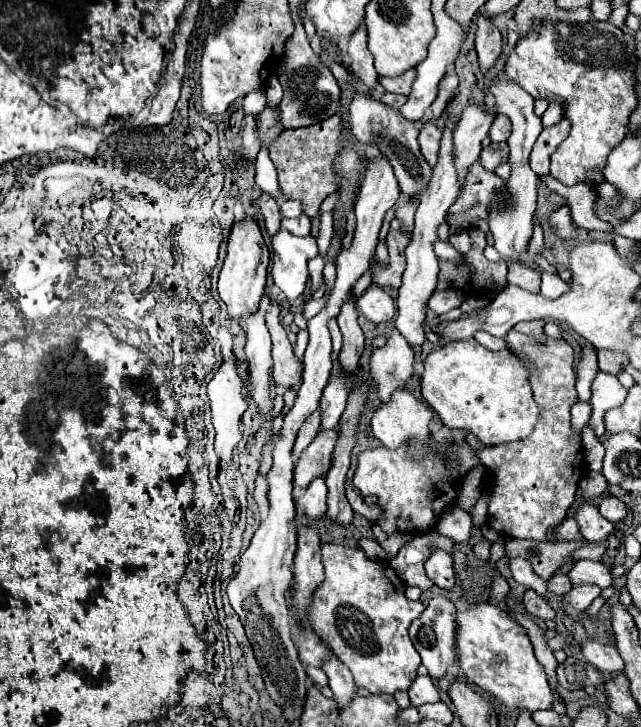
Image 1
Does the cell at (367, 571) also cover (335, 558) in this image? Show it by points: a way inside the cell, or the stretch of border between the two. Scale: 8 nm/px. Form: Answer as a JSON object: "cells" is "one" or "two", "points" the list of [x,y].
{"cells":"one","points":[[358,576]]}

